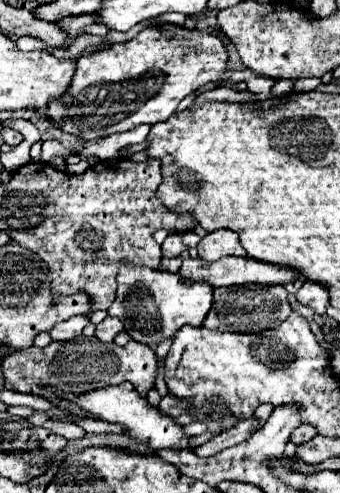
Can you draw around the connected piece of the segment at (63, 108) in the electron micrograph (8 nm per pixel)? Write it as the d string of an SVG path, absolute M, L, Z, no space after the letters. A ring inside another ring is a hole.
M174 24L150 26L150 28L144 28L138 36L134 36L128 42L112 44L106 50L78 58L72 84L62 98L52 100L48 118L52 118L60 126L60 130L80 136L82 140L98 140L106 134L126 132L140 124L164 122L168 120L170 114L176 112L176 106L186 96L196 94L206 84L220 86L228 82L228 80L222 80L226 72L226 60L228 60L228 52L224 44L208 32L178 28Z

